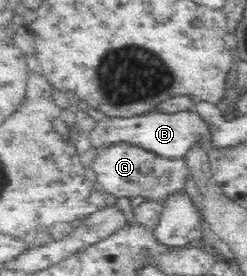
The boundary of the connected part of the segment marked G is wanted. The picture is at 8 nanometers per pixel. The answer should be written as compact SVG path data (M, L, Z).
M127 143L97 149L92 169L96 174L97 184L101 184L99 188L115 195L116 198L142 196L161 203L169 194L183 189L185 181L190 178L188 167L182 158L169 160L157 157Z

